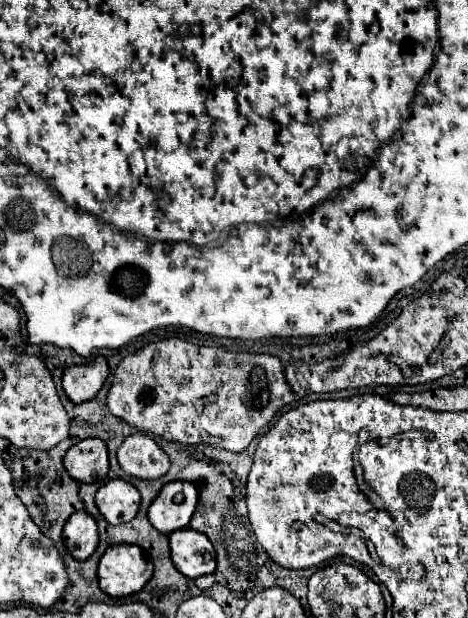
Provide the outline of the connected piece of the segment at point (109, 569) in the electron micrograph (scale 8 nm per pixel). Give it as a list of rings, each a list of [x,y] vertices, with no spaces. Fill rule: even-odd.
[[[110,546],[98,564],[98,584],[112,598],[124,598],[140,592],[152,578],[154,566],[140,546]]]

